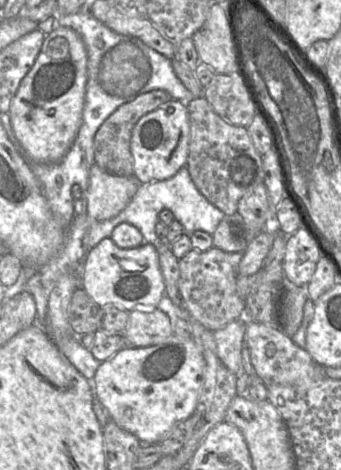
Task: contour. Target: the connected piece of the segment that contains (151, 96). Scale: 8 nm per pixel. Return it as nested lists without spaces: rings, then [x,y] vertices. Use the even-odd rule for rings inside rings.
[[[152,90],[139,95],[131,102],[119,106],[100,126],[94,138],[95,164],[103,171],[123,177],[134,175],[133,157],[130,149],[132,130],[145,114],[170,101],[172,97],[164,90]]]

